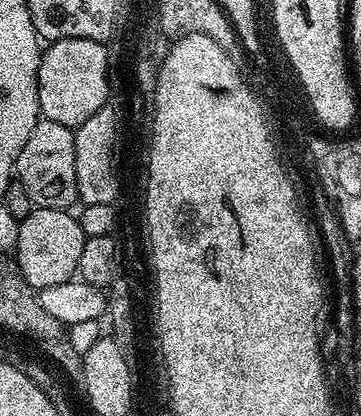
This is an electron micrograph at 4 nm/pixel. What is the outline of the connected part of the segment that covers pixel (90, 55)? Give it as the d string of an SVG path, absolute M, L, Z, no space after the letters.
M63 39L44 47L37 73L41 118L76 128L109 101L110 51L106 43L89 39Z

